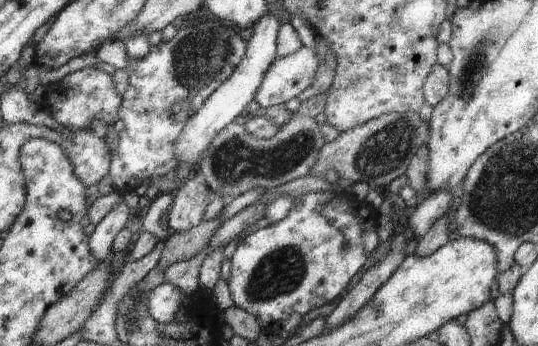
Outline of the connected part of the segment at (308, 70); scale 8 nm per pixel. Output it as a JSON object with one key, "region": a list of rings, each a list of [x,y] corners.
{"region":[[[305,46],[284,58],[273,59],[253,95],[255,102],[267,109],[284,105],[311,84],[319,64],[316,50]]]}

